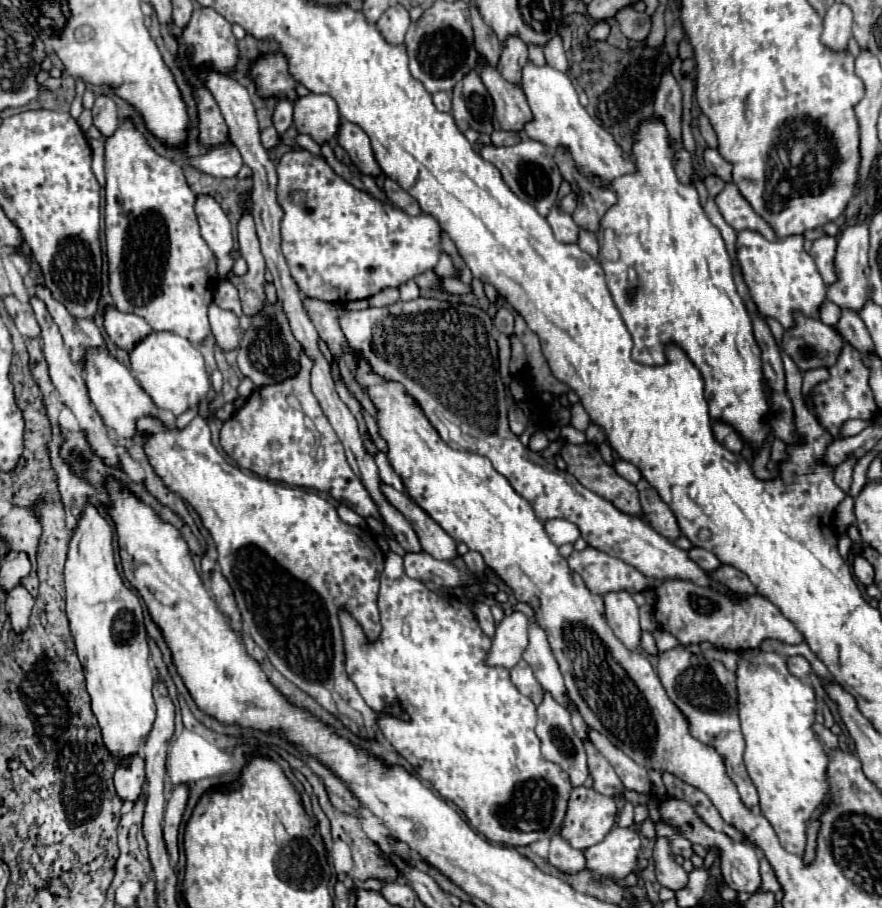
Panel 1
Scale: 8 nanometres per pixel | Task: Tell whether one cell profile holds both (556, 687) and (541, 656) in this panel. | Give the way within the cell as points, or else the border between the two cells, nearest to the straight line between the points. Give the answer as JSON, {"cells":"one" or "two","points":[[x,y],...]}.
{"cells":"one","points":[[550,672]]}

